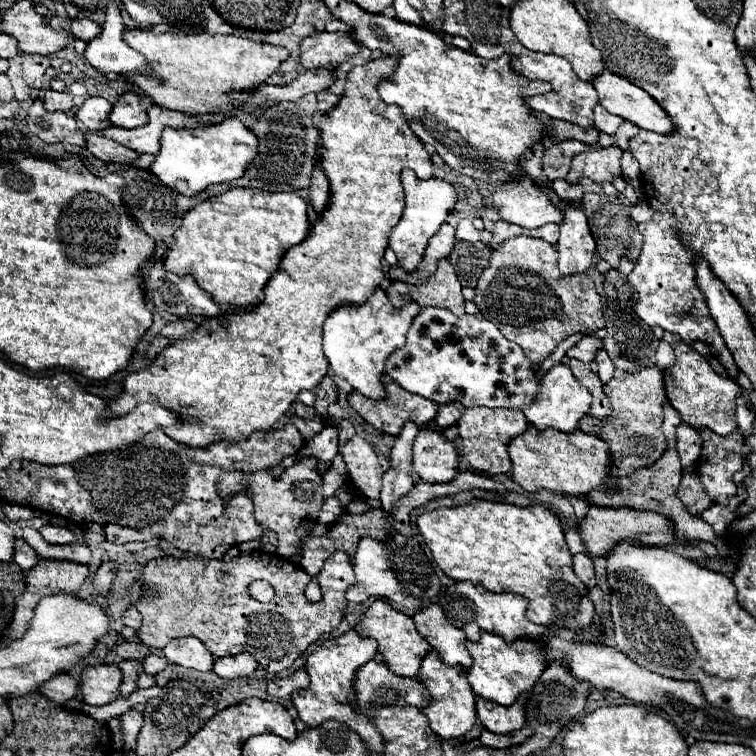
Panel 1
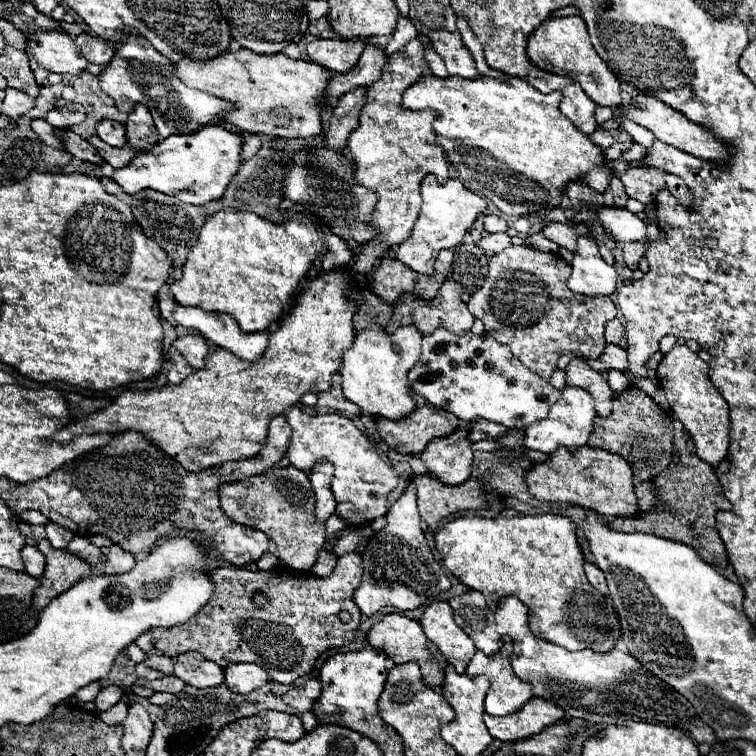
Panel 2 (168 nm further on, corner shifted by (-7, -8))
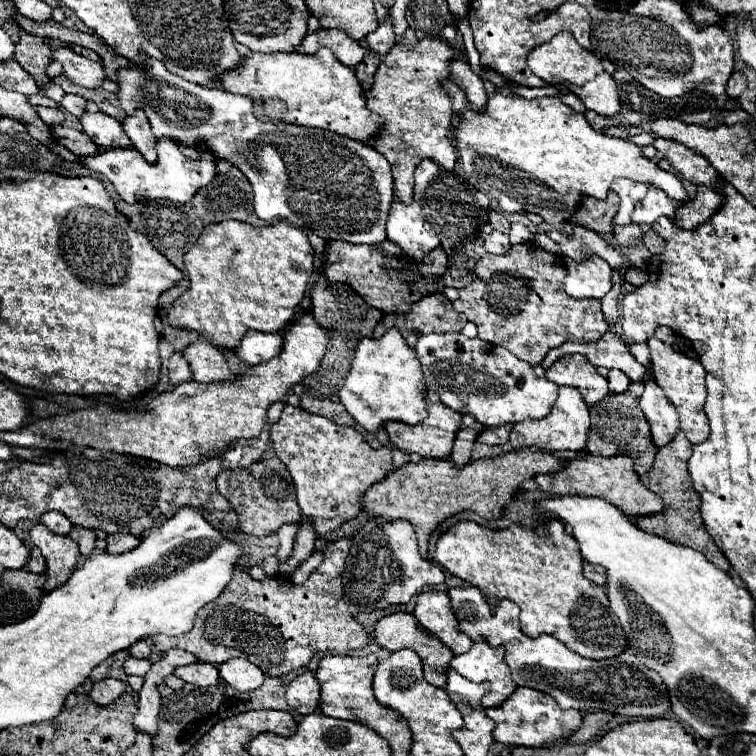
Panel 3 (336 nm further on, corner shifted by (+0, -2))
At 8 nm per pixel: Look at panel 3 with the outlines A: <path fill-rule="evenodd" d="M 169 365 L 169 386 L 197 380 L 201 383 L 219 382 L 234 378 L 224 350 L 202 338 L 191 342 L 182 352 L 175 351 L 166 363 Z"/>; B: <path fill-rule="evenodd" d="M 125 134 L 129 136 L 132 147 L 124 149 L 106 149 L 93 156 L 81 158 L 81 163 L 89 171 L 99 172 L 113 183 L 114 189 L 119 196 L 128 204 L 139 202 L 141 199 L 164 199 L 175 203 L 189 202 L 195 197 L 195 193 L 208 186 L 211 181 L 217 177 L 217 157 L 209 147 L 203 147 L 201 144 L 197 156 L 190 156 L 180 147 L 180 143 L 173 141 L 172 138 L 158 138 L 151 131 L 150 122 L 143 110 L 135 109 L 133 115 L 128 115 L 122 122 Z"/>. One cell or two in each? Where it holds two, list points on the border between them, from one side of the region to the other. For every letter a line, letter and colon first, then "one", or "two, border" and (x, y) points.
A: two, border (181, 352), (188, 365), (193, 378)
B: two, border (158, 139), (155, 142), (156, 161), (152, 163), (132, 147)

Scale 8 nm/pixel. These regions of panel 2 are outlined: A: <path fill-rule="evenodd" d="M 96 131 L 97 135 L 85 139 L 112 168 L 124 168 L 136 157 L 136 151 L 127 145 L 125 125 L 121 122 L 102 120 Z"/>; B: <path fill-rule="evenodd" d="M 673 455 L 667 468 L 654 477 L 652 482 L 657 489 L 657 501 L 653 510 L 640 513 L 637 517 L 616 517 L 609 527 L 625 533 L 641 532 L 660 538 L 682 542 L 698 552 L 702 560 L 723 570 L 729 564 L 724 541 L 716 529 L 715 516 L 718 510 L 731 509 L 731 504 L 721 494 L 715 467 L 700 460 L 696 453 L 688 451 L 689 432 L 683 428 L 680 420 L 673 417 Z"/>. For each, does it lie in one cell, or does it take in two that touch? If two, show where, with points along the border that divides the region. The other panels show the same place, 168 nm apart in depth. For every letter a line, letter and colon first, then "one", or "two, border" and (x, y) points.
A: two, border (96, 135), (114, 147), (126, 145)
B: one

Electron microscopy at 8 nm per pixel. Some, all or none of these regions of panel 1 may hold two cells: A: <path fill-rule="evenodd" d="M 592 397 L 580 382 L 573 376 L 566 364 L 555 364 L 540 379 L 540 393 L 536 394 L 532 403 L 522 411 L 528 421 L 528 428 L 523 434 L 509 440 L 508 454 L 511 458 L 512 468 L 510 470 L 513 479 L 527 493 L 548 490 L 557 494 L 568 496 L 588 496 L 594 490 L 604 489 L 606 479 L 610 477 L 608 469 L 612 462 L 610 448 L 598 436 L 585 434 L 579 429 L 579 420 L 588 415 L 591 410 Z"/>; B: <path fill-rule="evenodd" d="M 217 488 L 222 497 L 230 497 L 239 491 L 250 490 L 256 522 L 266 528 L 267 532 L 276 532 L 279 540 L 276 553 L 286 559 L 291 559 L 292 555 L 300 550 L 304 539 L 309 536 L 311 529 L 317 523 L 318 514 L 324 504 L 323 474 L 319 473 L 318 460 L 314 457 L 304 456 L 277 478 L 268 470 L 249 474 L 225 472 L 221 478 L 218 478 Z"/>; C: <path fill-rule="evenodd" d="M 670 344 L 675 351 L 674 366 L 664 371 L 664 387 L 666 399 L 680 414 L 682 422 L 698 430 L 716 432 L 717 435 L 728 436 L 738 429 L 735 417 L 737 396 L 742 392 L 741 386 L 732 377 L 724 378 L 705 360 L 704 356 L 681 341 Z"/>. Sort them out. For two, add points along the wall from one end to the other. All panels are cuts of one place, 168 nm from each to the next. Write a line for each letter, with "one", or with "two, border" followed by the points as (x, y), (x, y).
A: two, border (528, 424), (530, 423), (539, 430), (552, 427), (565, 432), (571, 432), (577, 426)
B: one
C: one

